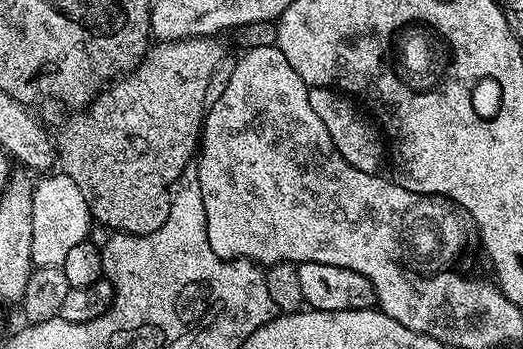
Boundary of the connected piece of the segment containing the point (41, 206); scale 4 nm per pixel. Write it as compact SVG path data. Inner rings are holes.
M46 174L34 185L32 198L32 258L35 268L61 265L72 246L84 242L91 235L90 207L80 194L80 186L65 174Z

